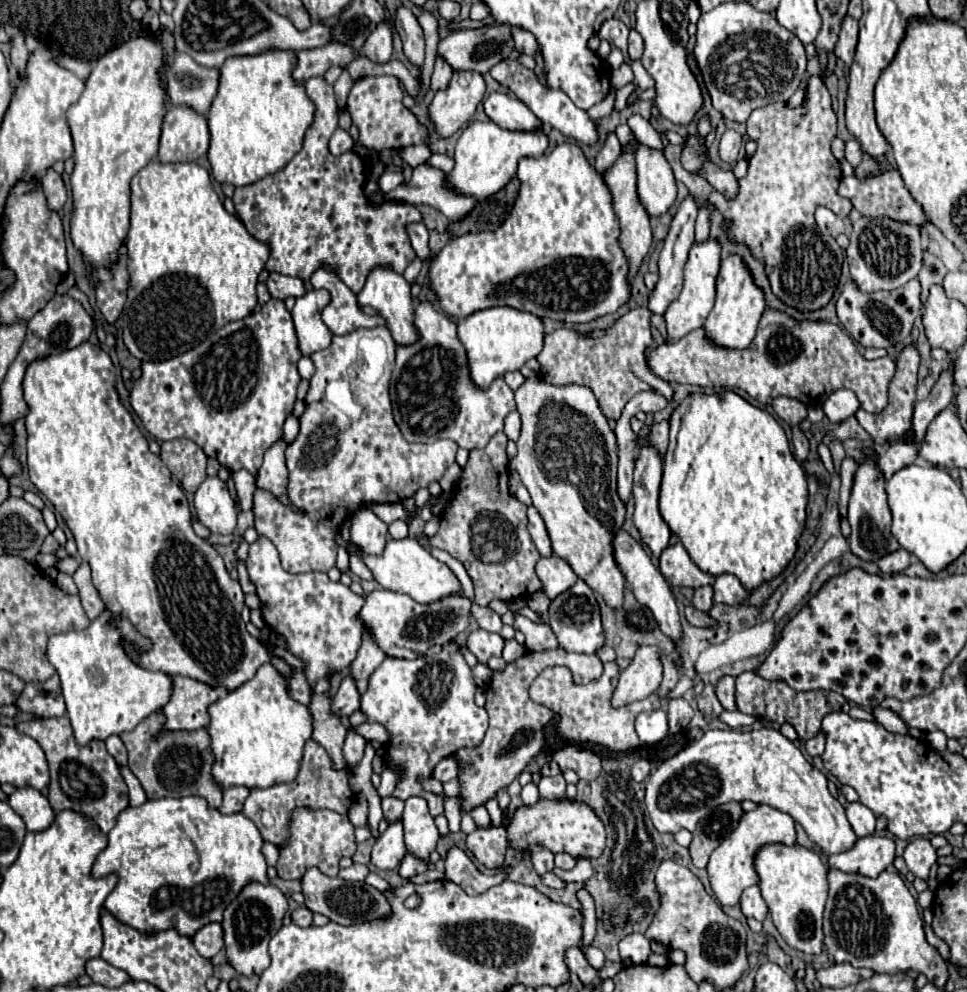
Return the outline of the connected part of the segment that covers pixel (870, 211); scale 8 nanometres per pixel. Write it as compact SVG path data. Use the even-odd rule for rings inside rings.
M897 170L859 182L851 204L863 216L871 218L891 216L893 220L911 222L915 226L921 226L927 220L923 208L913 200Z

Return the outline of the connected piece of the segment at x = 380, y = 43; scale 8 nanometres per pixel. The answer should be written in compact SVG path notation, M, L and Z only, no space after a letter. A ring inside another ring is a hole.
M383 20L377 24L377 28L369 34L363 54L375 62L387 62L393 52L393 22Z

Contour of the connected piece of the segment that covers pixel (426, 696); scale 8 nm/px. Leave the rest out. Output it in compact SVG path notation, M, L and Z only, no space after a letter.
M451 640L449 644L443 646L443 650L435 656L419 656L415 660L399 660L399 658L391 658L387 656L379 668L371 674L369 678L369 686L365 690L365 694L361 696L361 710L367 714L369 722L379 722L383 724L389 734L391 740L385 744L385 760L389 766L399 766L399 762L405 766L405 774L401 778L401 782L397 784L393 796L407 800L407 796L423 796L429 802L429 810L431 816L443 814L443 798L425 792L419 784L417 784L417 776L431 776L435 764L451 754L455 754L459 748L463 746L475 746L479 744L479 740L483 740L485 730L487 730L487 712L483 712L483 708L477 708L473 702L475 696L475 684L473 684L473 676L471 676L471 668L467 666L461 648L457 644L457 640Z

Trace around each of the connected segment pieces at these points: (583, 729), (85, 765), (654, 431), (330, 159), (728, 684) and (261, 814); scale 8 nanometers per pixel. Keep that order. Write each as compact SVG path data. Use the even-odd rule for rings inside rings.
M607 662L603 676L599 680L589 682L589 684L575 684L569 668L553 666L553 668L545 668L535 678L535 682L531 684L531 698L537 704L545 704L547 708L551 708L557 714L559 734L567 742L573 742L573 744L593 742L593 744L601 744L609 750L627 752L627 750L635 750L641 746L637 732L633 728L635 716L643 710L661 708L661 698L657 694L651 694L651 696L637 700L637 702L631 702L623 708L613 708L611 698L613 698L613 692L617 688L617 682L619 682L617 662Z
M67 716L63 718L51 718L51 720L33 720L33 722L19 722L17 730L31 736L33 740L39 742L39 746L43 748L47 762L49 762L49 770L51 770L51 784L49 784L49 802L53 806L55 812L71 808L71 810L79 810L79 812L87 812L87 816L91 816L95 820L95 824L107 834L113 826L115 820L119 816L119 812L123 808L129 806L127 802L127 786L119 774L117 762L115 758L107 752L105 742L101 740L91 740L87 746L79 746L75 742L73 736L73 728L71 722L67 720ZM67 766L75 766L77 768L77 778L79 782L85 786L83 798L71 798L61 790L61 772Z
M663 420L663 422L651 426L649 434L645 434L641 444L655 444L655 448L659 448L659 452L663 456L663 452L667 450L667 436L669 436L669 424L667 424L667 420Z
M311 78L305 82L305 90L307 96L315 102L317 114L313 126L307 130L301 152L297 152L293 160L289 160L287 166L279 172L269 174L253 184L237 186L233 194L235 212L257 240L269 244L271 256L265 264L269 272L281 272L297 276L301 280L309 280L315 268L325 262L331 264L339 272L339 278L358 294L365 284L367 272L375 266L391 266L399 274L405 272L409 262L415 258L415 250L407 236L407 226L423 222L423 216L417 206L393 200L383 200L375 204L365 196L363 186L367 180L367 158L357 154L355 150L349 150L341 156L333 156L327 148L327 142L337 128L337 102L331 84L327 84L323 78Z
M721 676L715 684L715 692L719 702L723 704L725 710L735 710L735 698L733 698L733 688L735 688L735 678L733 676Z
M313 740L305 742L305 754L303 754L303 764L299 770L299 776L291 784L275 784L269 788L255 788L251 790L249 798L245 800L243 814L251 818L257 828L261 830L263 838L279 848L289 844L289 824L291 824L291 812L295 808L311 808L311 810L335 810L339 814L347 814L351 808L355 794L349 786L349 774L347 770L335 770L333 760L329 754Z

